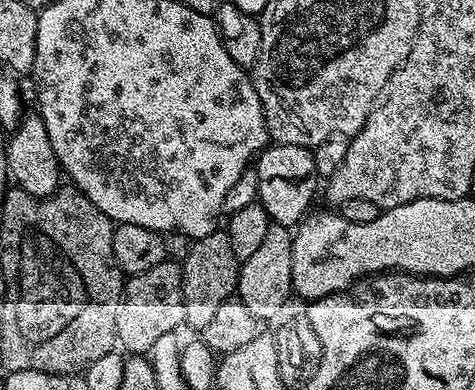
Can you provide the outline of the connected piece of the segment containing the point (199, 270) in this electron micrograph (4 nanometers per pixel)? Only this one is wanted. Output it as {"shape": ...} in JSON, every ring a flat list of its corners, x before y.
{"shape":[[227,230,211,231,206,237,195,240,191,244,188,256,182,259,184,273,184,314,187,326,203,329,210,325,210,320,222,304,229,302,237,294,237,283,242,260,236,256,230,245]]}

